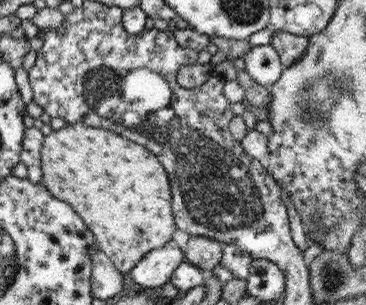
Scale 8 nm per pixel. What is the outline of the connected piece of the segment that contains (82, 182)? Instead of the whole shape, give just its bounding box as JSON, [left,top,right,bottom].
[39,122,176,273]

